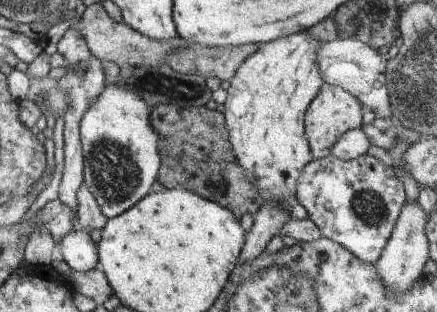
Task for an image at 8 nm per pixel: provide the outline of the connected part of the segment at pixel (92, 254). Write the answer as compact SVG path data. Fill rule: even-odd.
M83 230L70 231L60 241L60 251L63 261L78 273L88 273L96 269L99 263L98 247L93 243L90 235Z

